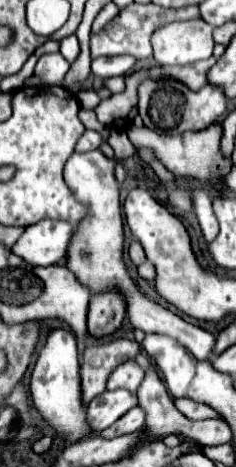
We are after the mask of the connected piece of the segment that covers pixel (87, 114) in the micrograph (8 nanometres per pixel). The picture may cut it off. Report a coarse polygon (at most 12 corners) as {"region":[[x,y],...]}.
{"region":[[80,108],[78,117],[86,129],[93,129],[107,140],[107,127],[97,120],[94,110]]}

